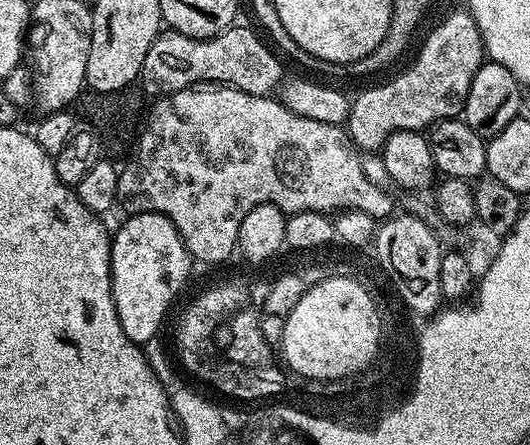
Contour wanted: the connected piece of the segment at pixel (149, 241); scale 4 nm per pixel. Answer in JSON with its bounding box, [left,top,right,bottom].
[111,212,191,346]

